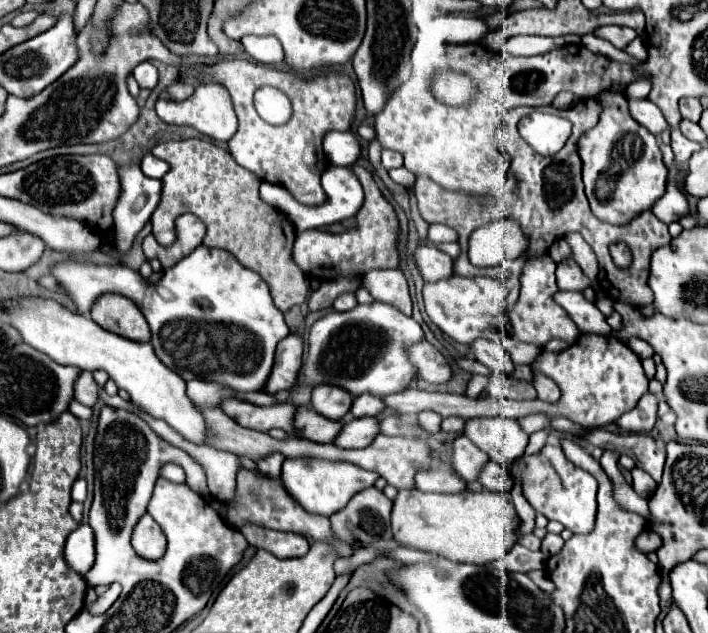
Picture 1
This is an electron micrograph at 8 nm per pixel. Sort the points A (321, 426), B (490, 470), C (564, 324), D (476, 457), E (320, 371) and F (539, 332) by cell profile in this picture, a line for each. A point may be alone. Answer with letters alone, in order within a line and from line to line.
A
B
C F
D
E

